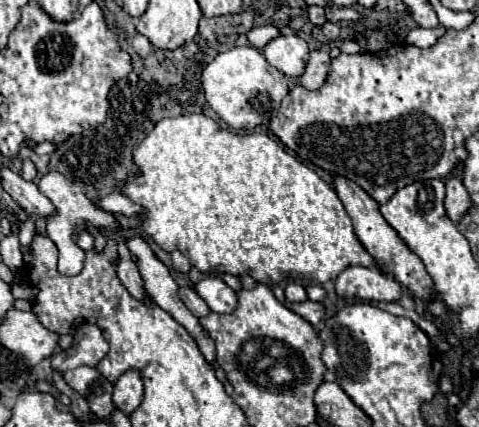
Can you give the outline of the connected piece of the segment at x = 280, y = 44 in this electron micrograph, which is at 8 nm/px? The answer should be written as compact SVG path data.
M282 34L264 46L264 58L284 76L298 78L308 60L308 44L296 34Z

